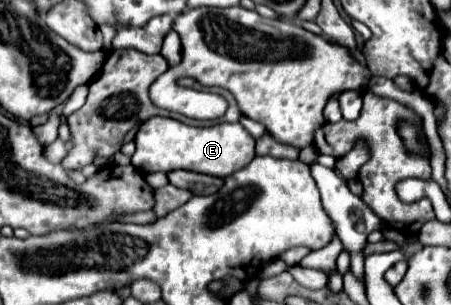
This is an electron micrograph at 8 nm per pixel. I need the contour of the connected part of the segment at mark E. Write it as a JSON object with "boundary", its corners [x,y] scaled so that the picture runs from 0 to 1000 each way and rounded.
{"boundary":[[[339,384],[339,390],[326,390],[313,403],[313,416],[299,443],[299,475],[304,475],[304,489],[290,515],[290,528],[317,567],[335,567],[335,561],[370,567],[384,554],[424,554],[424,561],[441,561],[441,567],[459,567],[459,574],[477,574],[477,580],[503,580],[503,574],[539,554],[565,515],[565,456],[534,416],[534,403],[494,403],[494,410],[477,410],[477,416],[424,416],[424,410],[410,410],[379,384]]]}

